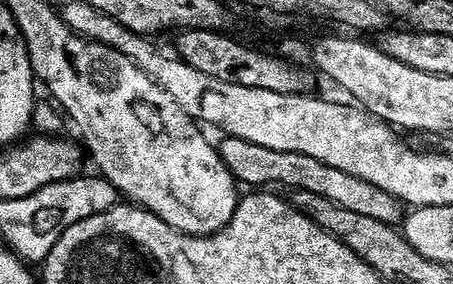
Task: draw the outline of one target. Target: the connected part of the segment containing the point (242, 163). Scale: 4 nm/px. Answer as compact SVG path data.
M227 136L218 145L218 151L236 182L245 182L248 188L268 188L271 182L277 182L283 188L326 196L326 200L338 208L347 208L349 212L358 212L361 216L370 216L389 224L401 221L401 203L392 198L390 192L382 192L382 188L374 188L374 184L358 180L358 176L350 176L350 172L342 172L342 168L330 168L330 164L322 164L322 160L314 160L314 156L302 156L302 152L278 152L278 148L262 148L262 144L250 144L250 140Z

